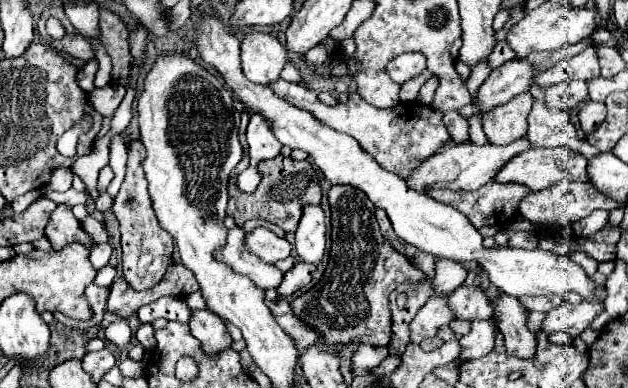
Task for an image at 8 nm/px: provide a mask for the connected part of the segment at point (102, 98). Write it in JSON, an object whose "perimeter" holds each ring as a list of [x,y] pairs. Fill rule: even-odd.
{"perimeter":[[[109,82],[99,90],[87,92],[87,102],[89,106],[93,106],[93,110],[101,114],[113,114],[123,96],[125,96],[125,86],[119,82]]]}

